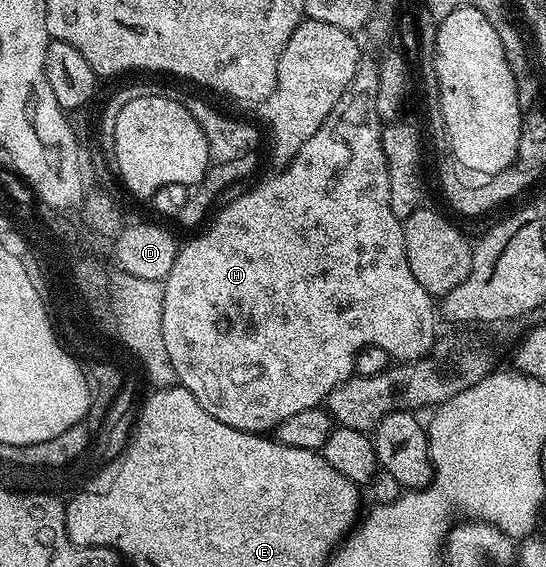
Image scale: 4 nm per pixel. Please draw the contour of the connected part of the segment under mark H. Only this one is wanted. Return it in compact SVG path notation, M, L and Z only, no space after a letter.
M361 58L358 69L354 73L354 81L350 81L350 85L346 85L346 93L342 93L342 97L338 97L338 105L334 105L334 109L330 109L330 113L326 117L326 121L322 121L322 125L318 129L318 133L314 133L314 137L310 137L310 141L306 141L306 145L302 145L300 152L287 165L269 179L261 181L257 187L252 187L248 192L240 193L232 202L225 202L224 208L216 215L216 220L201 233L197 239L192 239L188 244L181 246L176 253L174 261L174 269L170 269L170 273L162 280L164 288L164 300L162 301L162 342L166 345L166 354L170 357L170 365L174 365L174 373L178 380L179 386L184 387L190 393L194 393L194 397L198 401L198 405L202 405L202 409L206 409L206 413L210 413L210 417L218 417L218 421L222 421L222 425L230 425L239 431L250 431L253 433L268 433L275 429L282 421L286 421L286 417L294 417L294 413L302 413L302 409L310 409L311 407L319 407L328 398L328 394L332 392L340 383L345 383L347 379L352 378L356 371L356 355L363 351L366 347L377 347L382 349L385 355L396 361L413 361L415 359L423 359L432 350L432 346L436 344L438 332L436 332L436 319L438 320L438 307L434 302L433 296L426 293L426 289L422 289L422 285L418 285L414 273L410 273L410 261L406 261L406 245L404 244L404 225L396 216L394 209L390 209L390 173L388 172L388 162L386 161L386 153L382 149L382 122L378 115L378 109L375 108L375 101L378 96L378 79L379 65L375 58Z

